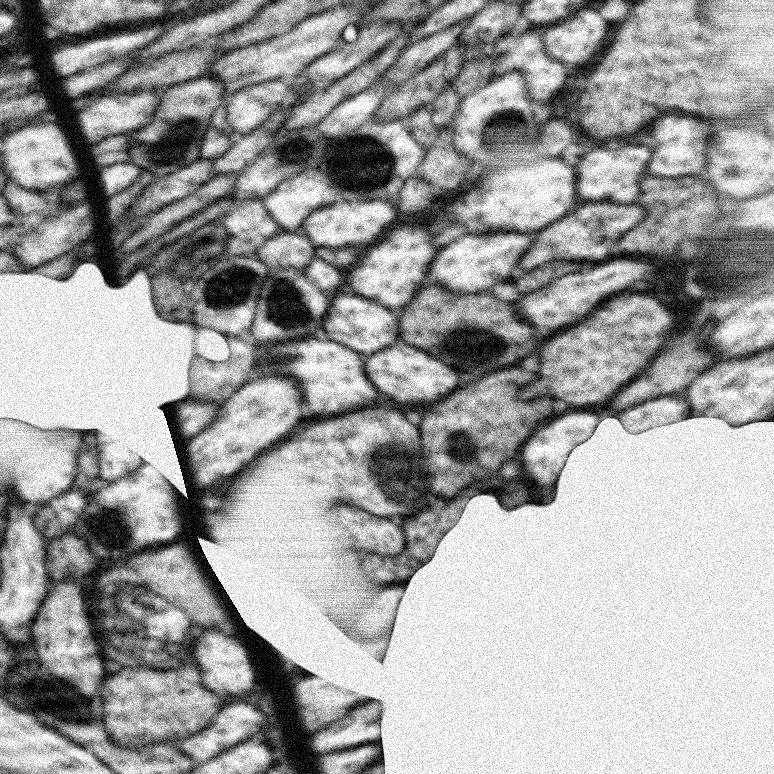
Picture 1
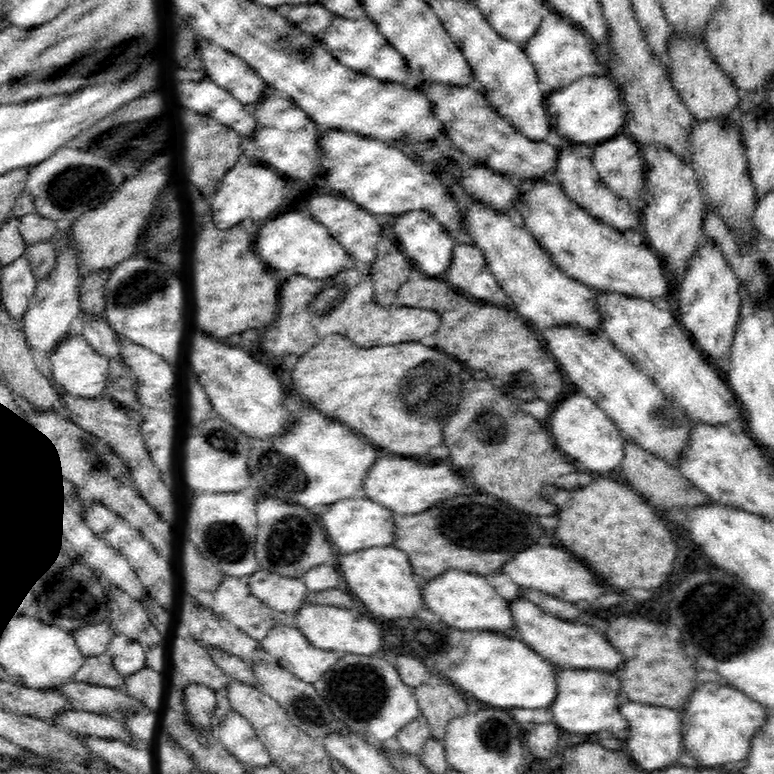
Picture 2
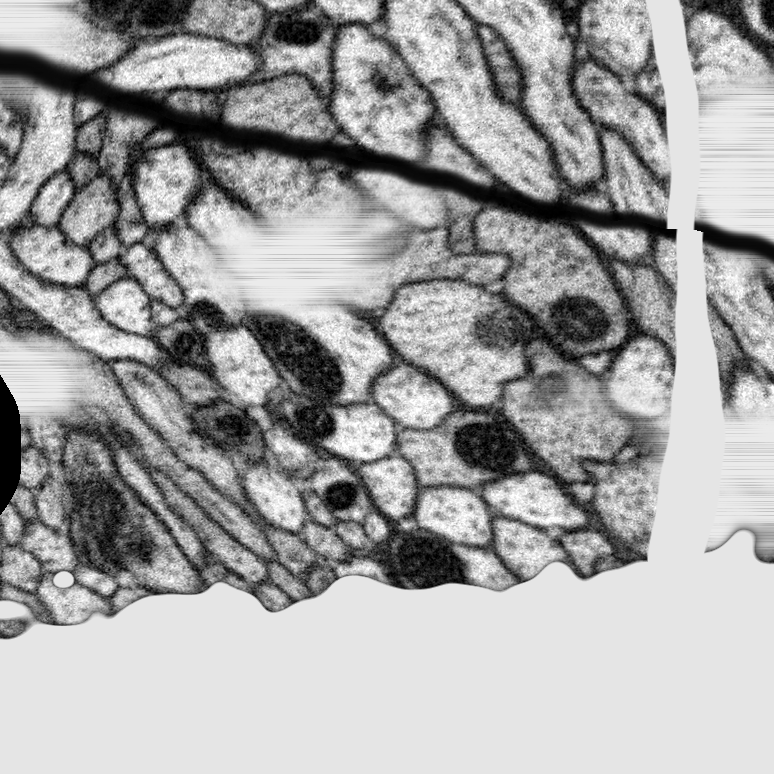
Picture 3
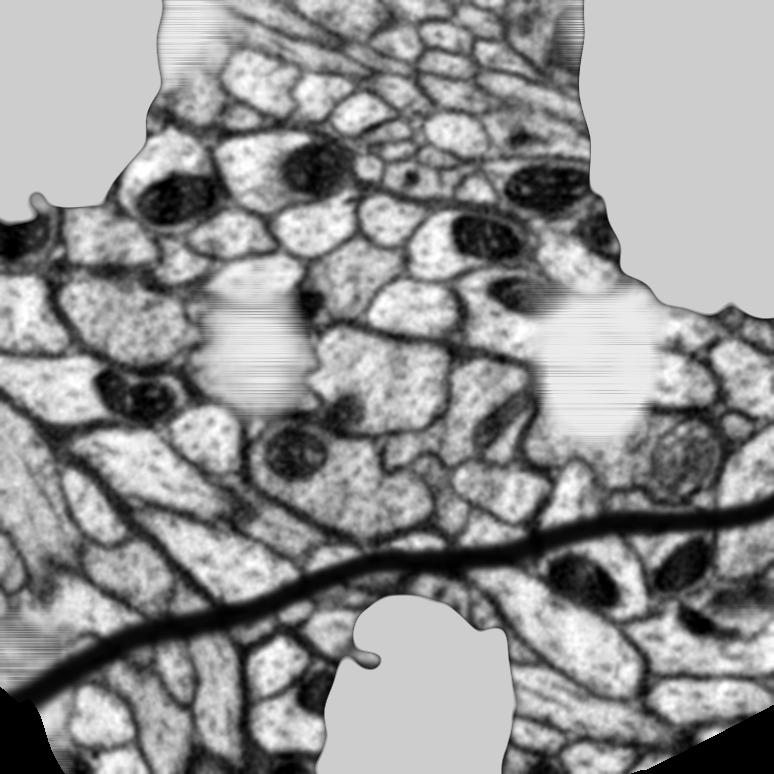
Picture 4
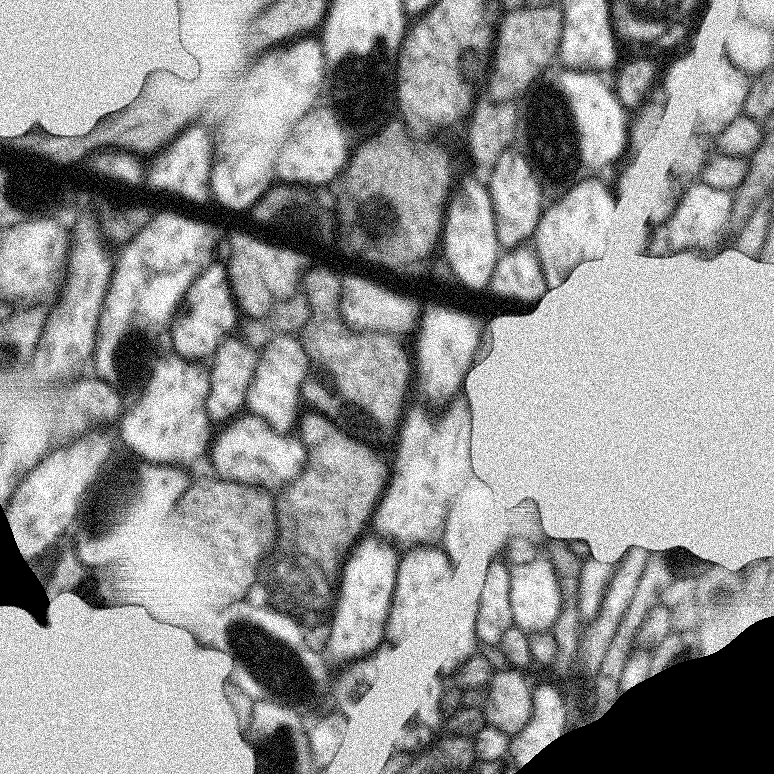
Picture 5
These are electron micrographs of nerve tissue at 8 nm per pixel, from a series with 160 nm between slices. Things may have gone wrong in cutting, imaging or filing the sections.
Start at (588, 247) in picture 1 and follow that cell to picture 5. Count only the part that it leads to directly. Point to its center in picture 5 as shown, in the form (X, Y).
(516, 195)

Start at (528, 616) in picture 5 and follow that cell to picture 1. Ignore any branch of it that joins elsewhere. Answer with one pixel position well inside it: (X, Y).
(47, 470)

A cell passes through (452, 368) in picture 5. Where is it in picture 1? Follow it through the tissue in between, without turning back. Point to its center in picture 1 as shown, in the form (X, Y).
(404, 374)

